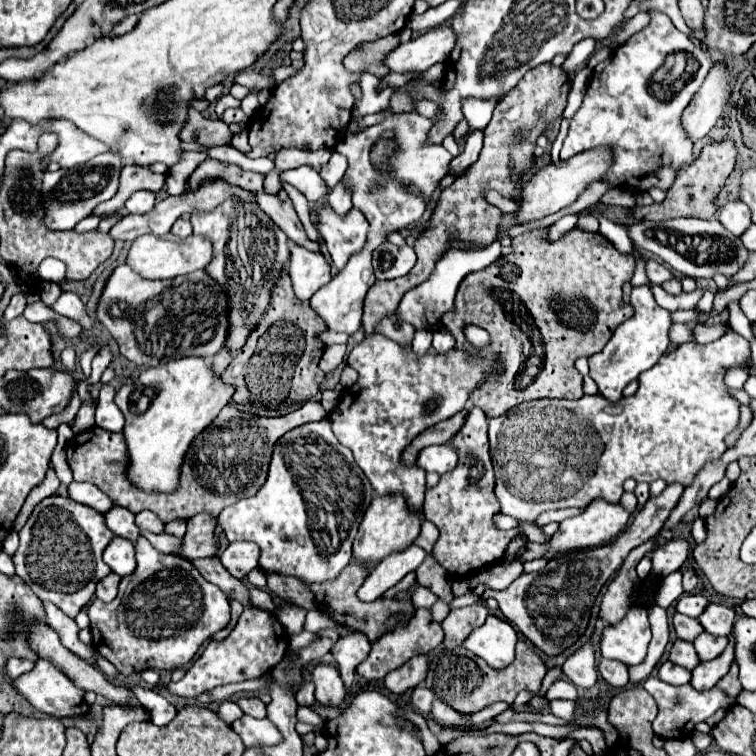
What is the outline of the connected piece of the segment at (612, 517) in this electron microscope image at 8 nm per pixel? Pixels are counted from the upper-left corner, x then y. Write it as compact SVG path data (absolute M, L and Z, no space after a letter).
M595 499L587 505L587 509L571 519L565 519L559 525L559 531L547 541L547 543L527 543L519 553L517 553L517 561L531 561L531 559L541 559L545 557L547 551L555 551L557 555L565 555L571 551L581 551L581 549L593 549L593 547L601 547L605 543L611 543L617 535L621 535L621 531L625 529L627 521L629 521L629 513L621 507L621 505L613 505L613 503L605 503L603 499Z

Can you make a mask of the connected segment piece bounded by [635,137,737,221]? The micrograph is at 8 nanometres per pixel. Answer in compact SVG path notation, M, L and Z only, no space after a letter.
M723 137L721 141L709 141L691 165L681 167L677 171L675 183L667 191L663 203L653 203L649 207L635 207L635 217L663 221L663 219L671 219L671 217L709 217L709 215L713 215L717 211L713 201L719 195L725 179L733 171L735 159L737 159L737 147L731 137Z

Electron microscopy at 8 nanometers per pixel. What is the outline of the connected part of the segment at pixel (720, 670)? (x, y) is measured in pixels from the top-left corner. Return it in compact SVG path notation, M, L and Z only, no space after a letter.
M731 639L731 643L725 647L725 651L719 657L715 657L713 661L699 663L691 671L691 685L697 691L705 691L705 689L715 687L715 683L729 671L731 663L733 663L733 639Z

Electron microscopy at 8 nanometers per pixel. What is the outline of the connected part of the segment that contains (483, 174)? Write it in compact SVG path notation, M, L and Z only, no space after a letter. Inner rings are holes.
M543 63L541 67L535 67L529 71L521 83L517 85L517 91L511 91L505 95L507 99L501 99L493 111L493 119L485 129L485 143L479 153L479 159L467 167L449 189L443 189L439 195L439 201L429 217L429 227L419 235L413 249L417 251L417 263L415 267L397 279L385 279L375 281L367 295L365 295L365 307L363 307L363 331L365 337L375 333L377 323L383 317L389 317L395 313L401 297L429 279L431 271L435 269L435 263L451 249L451 243L463 241L469 243L467 249L483 249L491 241L495 241L499 215L501 211L485 201L487 191L499 191L507 199L513 199L521 191L521 177L529 171L537 171L535 165L535 141L537 137L549 127L549 123L557 121L563 115L563 109L567 105L567 93L569 93L569 77L559 69L551 67L549 63ZM519 129L527 129L523 135L523 143L517 147L509 147L511 135Z

